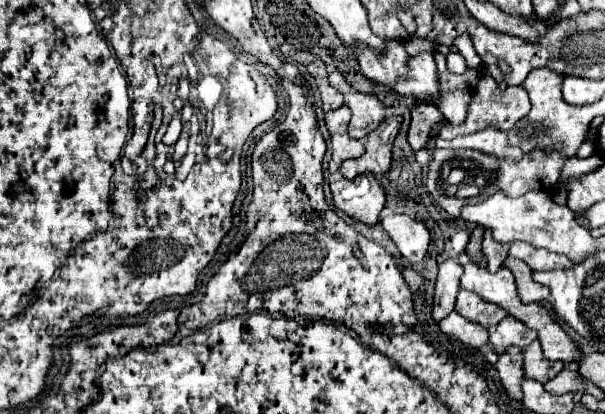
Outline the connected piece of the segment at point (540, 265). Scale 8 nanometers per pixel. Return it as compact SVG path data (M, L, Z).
M514 241L508 251L510 257L516 257L528 263L534 271L552 271L552 269L572 269L574 263L560 253L552 253L548 249L538 249L532 245L524 245L524 241Z

